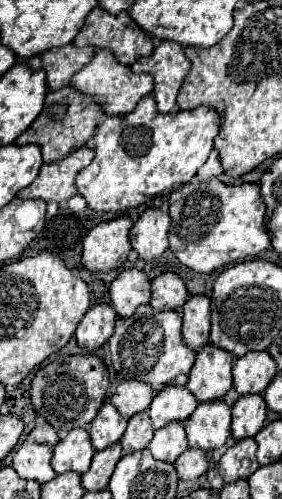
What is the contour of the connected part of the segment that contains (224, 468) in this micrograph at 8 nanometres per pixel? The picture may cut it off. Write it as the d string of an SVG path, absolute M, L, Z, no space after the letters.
M245 438L243 442L233 444L219 462L219 474L225 482L237 482L241 478L249 478L257 468L257 458L255 458L257 444L253 438Z

